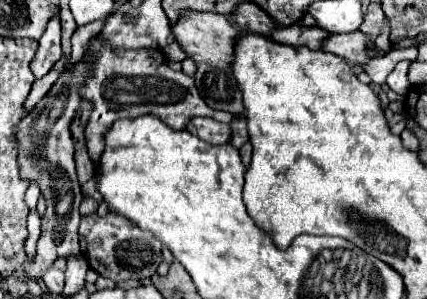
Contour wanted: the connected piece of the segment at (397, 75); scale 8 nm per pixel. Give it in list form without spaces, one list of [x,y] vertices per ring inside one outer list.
[[[407,59],[405,61],[399,61],[395,65],[395,69],[387,77],[389,89],[399,95],[406,95],[409,91],[409,85],[411,85],[409,79],[407,79],[407,69],[409,69],[409,61]]]

